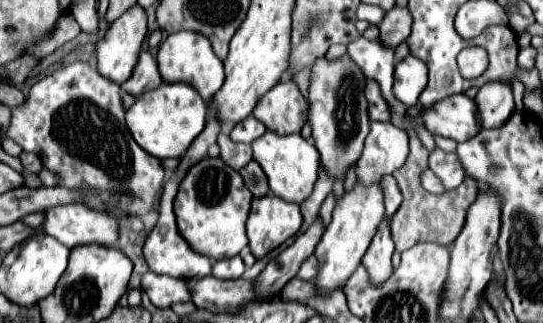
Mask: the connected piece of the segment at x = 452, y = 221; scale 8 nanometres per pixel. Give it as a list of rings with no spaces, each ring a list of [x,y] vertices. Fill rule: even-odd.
[[[411,127],[407,129],[407,135],[409,135],[409,145],[411,145],[409,157],[407,157],[405,165],[393,173],[393,177],[397,179],[397,183],[401,187],[401,193],[403,193],[401,207],[389,219],[389,229],[391,229],[393,241],[395,241],[395,249],[399,253],[403,253],[405,249],[409,249],[417,243],[425,243],[425,241],[443,243],[445,247],[449,247],[461,233],[461,227],[463,227],[465,215],[467,215],[467,207],[475,201],[479,187],[477,187],[477,183],[473,183],[473,179],[467,177],[457,189],[445,191],[443,195],[433,195],[433,193],[425,191],[421,185],[421,173],[425,169],[429,169],[429,165],[427,165],[429,151],[423,147],[423,143],[419,141],[417,133]]]

